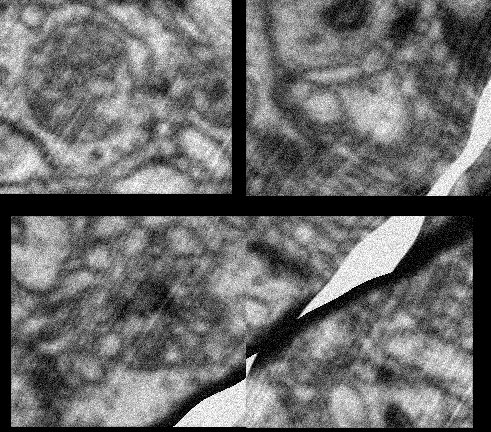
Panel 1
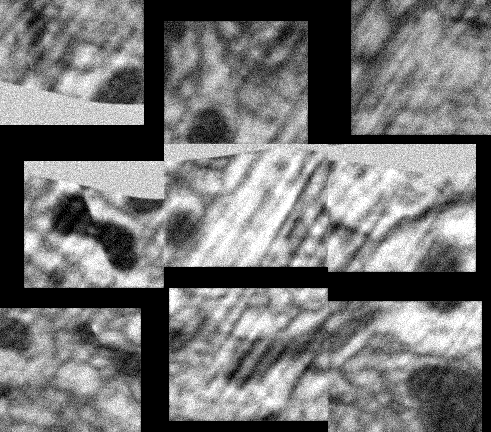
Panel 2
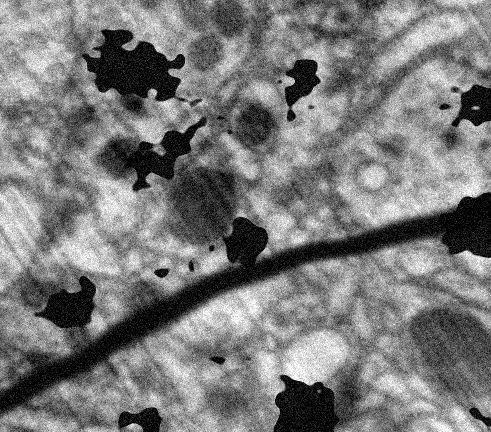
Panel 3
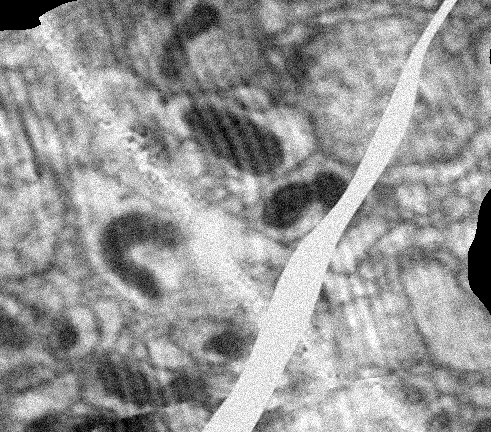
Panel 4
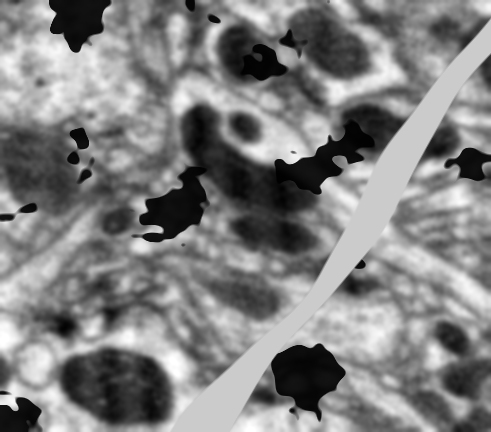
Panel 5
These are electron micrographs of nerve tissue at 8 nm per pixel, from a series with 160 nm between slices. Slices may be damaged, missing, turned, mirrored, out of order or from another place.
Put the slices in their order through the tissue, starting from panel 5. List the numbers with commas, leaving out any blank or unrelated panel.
5, 4, 2, 3, 1

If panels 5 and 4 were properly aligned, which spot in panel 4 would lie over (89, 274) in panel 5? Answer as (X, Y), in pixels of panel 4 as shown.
(35, 410)

